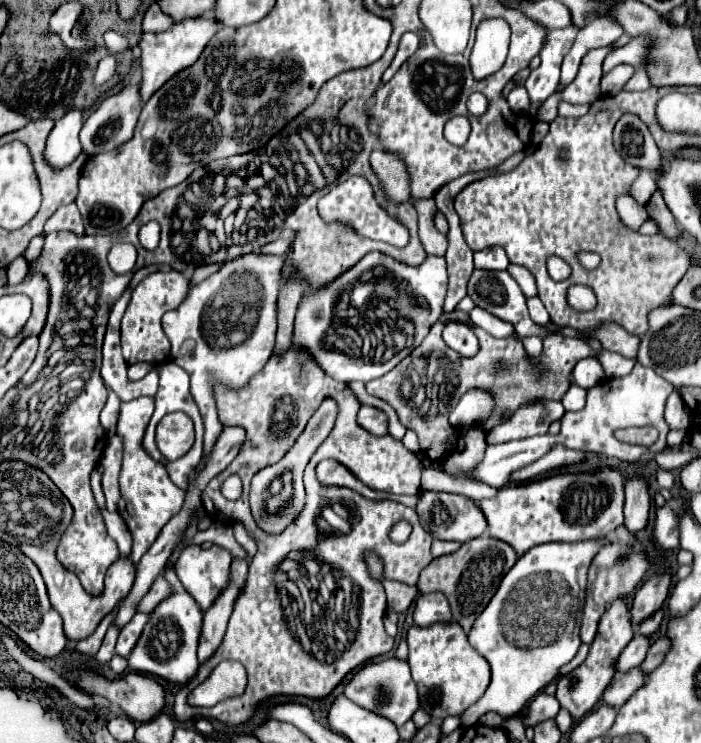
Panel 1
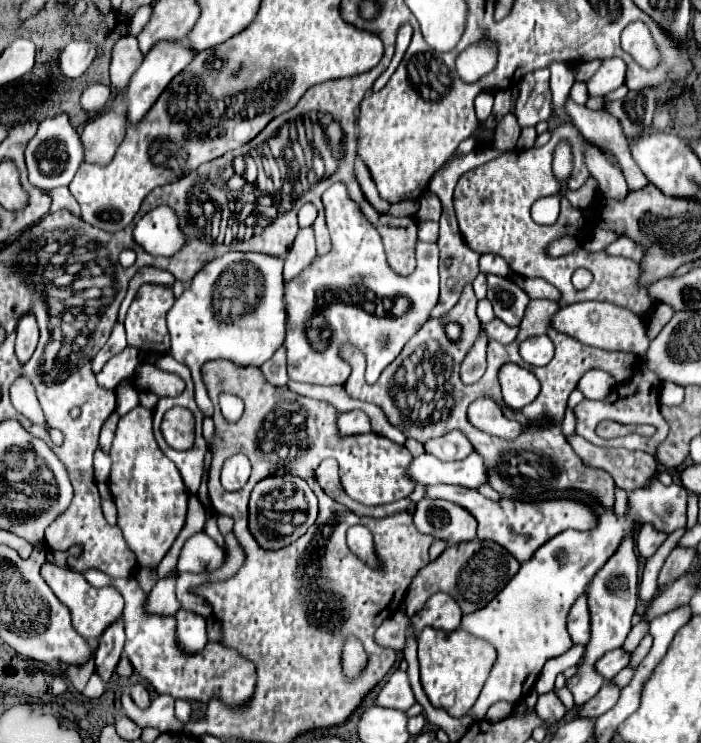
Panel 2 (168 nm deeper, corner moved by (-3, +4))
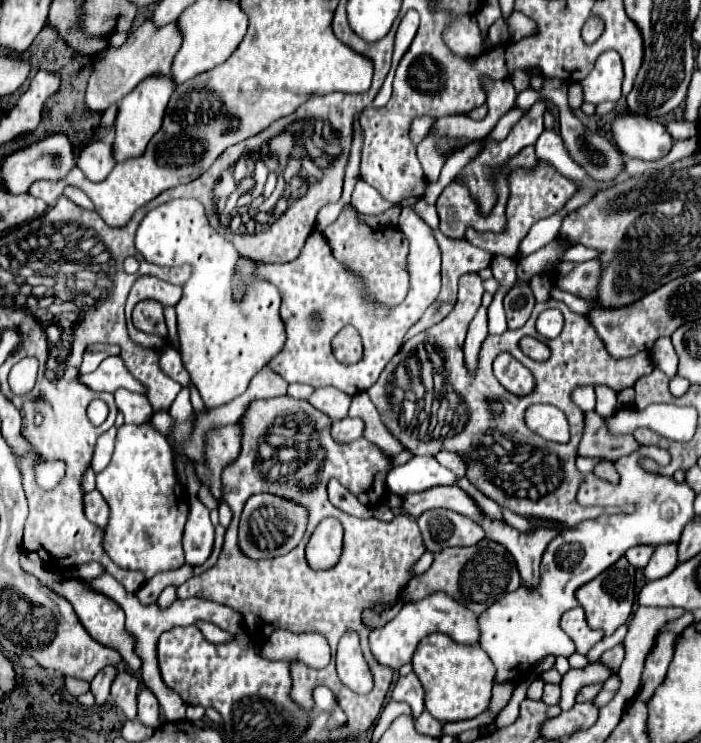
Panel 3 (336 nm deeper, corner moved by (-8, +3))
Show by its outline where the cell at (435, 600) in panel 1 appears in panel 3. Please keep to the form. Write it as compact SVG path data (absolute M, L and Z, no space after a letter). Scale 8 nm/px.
M437 591L419 601L405 603L403 609L389 623L385 623L379 629L373 629L369 633L369 649L379 665L397 671L401 665L411 661L419 641L431 633L445 633L461 645L477 645L479 643L479 625L477 625L475 613L471 613L467 607L459 605L447 593Z

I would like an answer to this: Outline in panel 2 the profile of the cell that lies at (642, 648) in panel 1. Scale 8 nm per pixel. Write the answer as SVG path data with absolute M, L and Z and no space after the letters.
M624 648L618 650L610 650L606 652L598 662L596 662L596 670L606 678L612 680L622 668L626 668L630 664L630 652L626 652Z

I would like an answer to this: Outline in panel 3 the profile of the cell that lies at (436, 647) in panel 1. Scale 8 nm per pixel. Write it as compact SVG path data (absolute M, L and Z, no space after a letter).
M435 633L419 643L411 665L413 673L419 677L425 689L425 709L441 723L473 719L479 713L487 711L491 703L495 667L479 645L459 645L451 641L451 637Z

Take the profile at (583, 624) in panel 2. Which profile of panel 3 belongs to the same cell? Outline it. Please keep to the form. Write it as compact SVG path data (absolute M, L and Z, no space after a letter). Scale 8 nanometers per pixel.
M581 607L569 609L563 617L561 617L561 627L563 631L573 639L577 653L585 655L597 641L603 639L603 631L595 631L587 625L585 621L585 611Z

